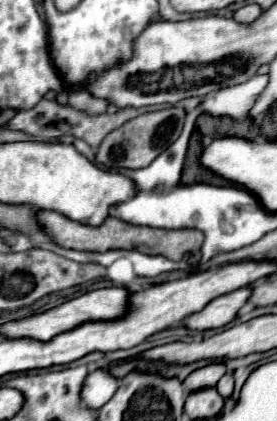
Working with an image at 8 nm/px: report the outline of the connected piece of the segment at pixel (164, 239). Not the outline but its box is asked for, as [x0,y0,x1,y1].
[37,211,205,261]

